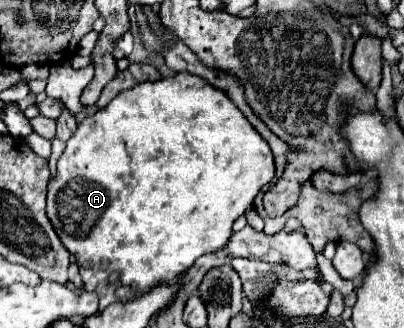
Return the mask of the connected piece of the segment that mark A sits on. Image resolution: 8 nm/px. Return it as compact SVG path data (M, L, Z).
M179 72L171 78L163 78L157 82L139 82L133 88L119 92L115 100L111 100L103 110L87 116L77 126L75 136L69 138L67 148L57 162L57 176L49 182L47 216L53 222L57 236L61 236L61 242L65 244L65 248L77 256L83 286L99 294L99 310L101 310L113 302L117 286L129 284L133 290L147 292L149 288L157 286L161 280L175 282L179 274L191 268L199 256L225 248L233 236L233 230L231 230L233 222L253 206L255 196L261 192L263 186L271 184L273 178L275 178L275 160L267 140L251 126L247 116L231 102L227 92L211 86L209 82L205 82L203 78L195 74Z

